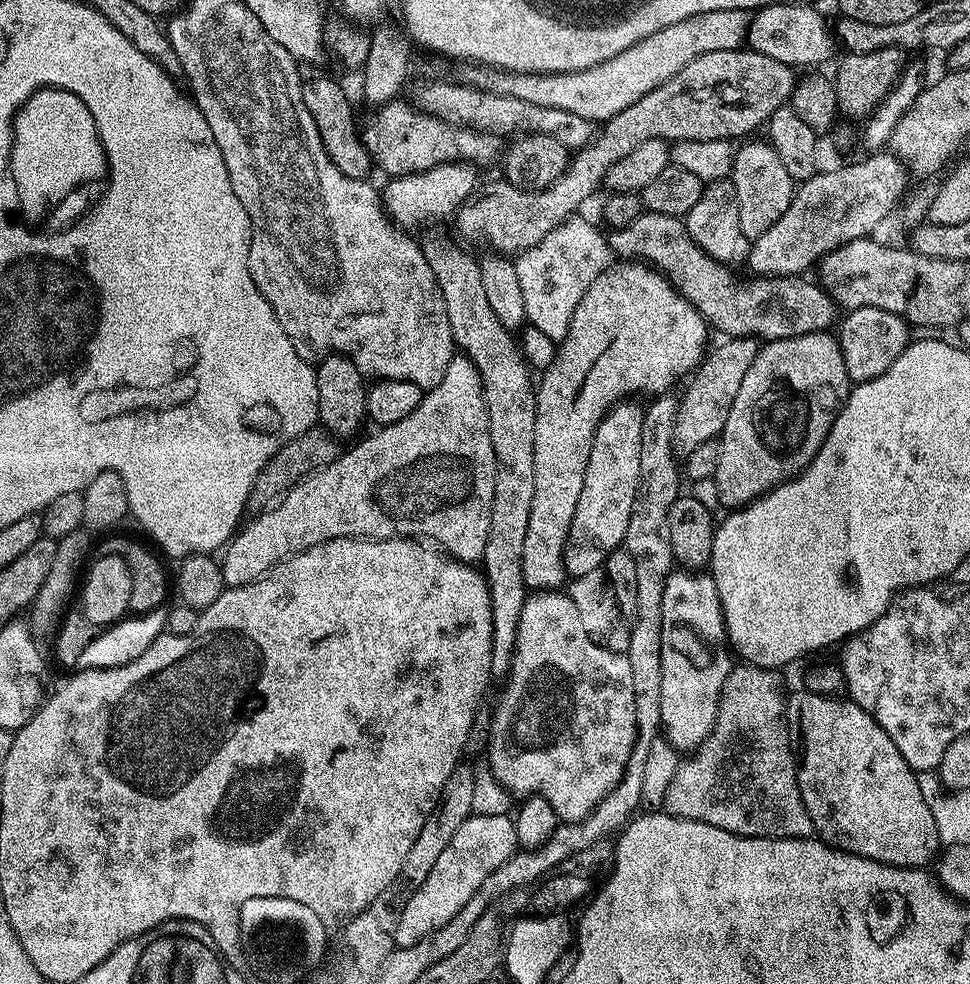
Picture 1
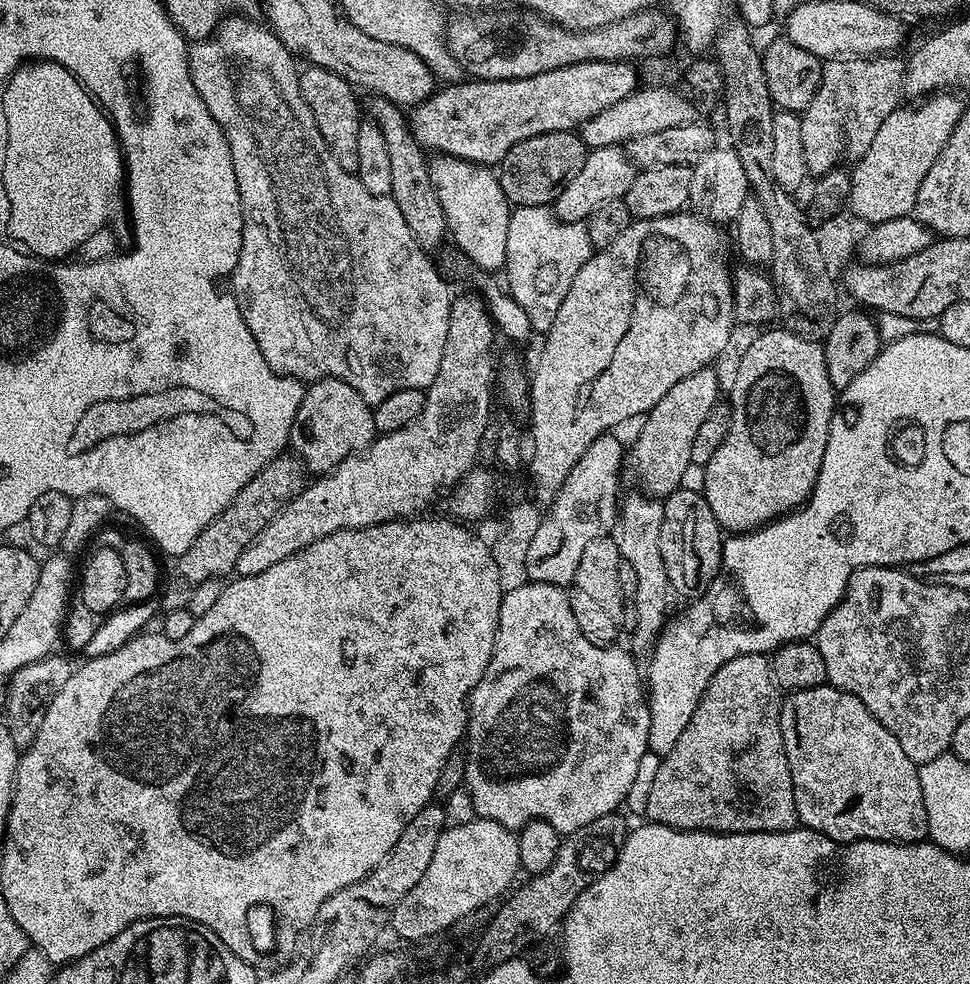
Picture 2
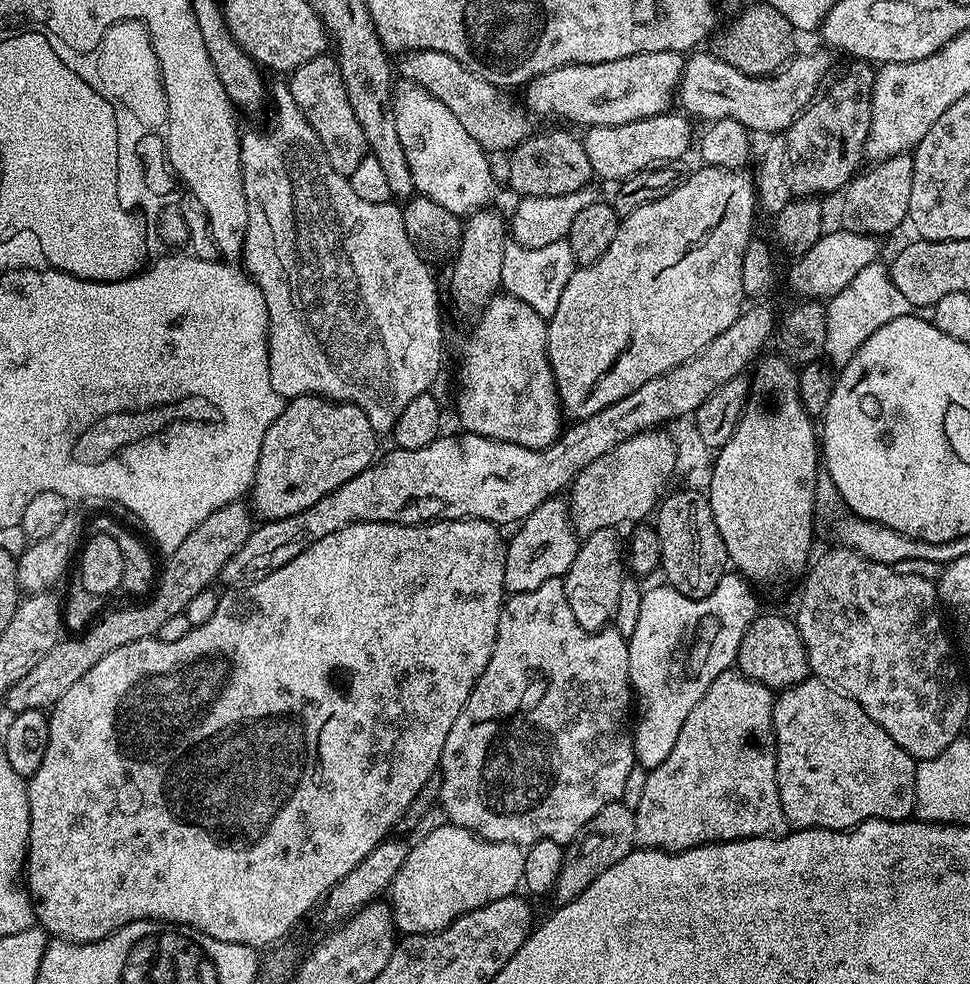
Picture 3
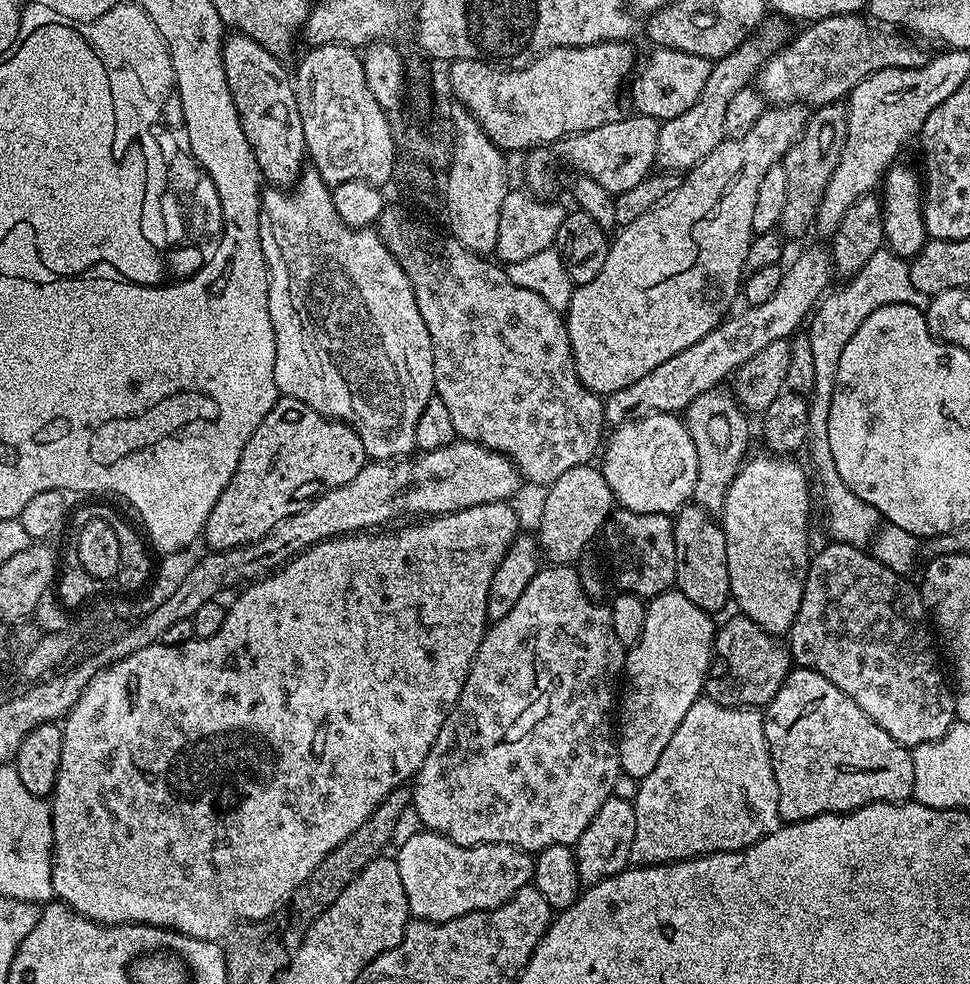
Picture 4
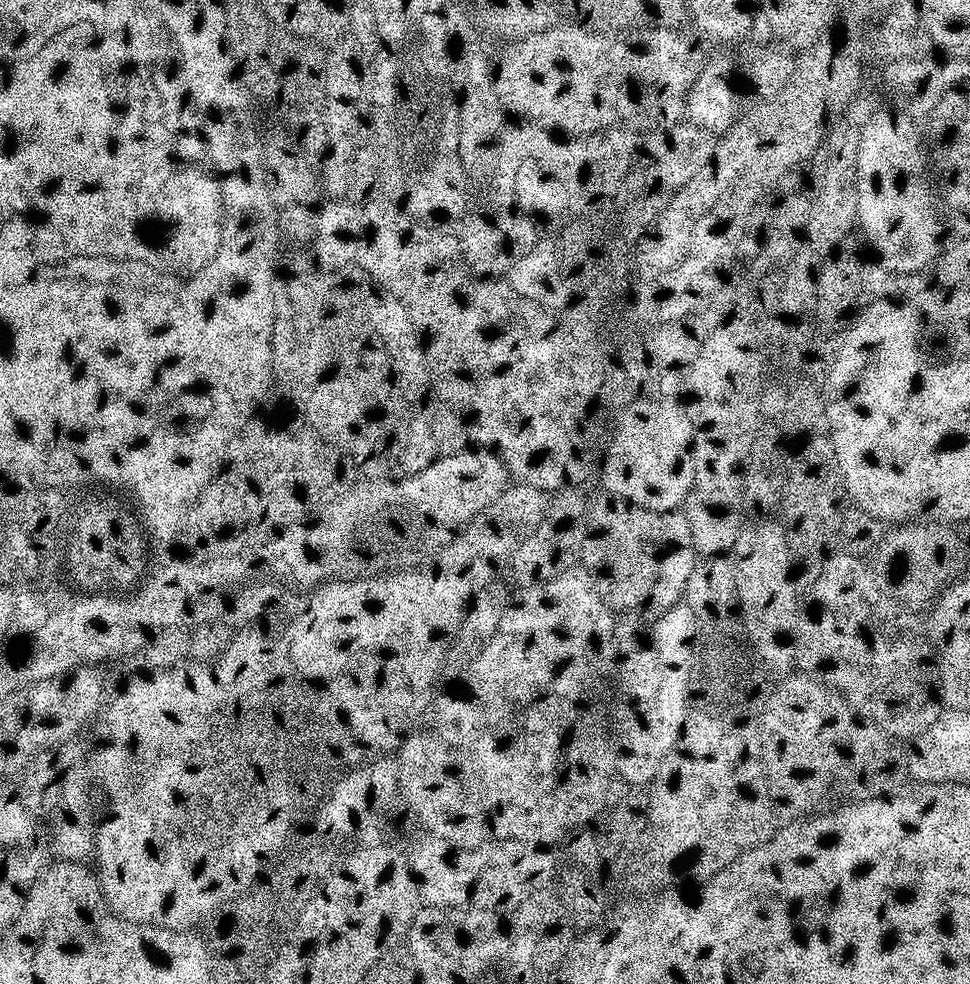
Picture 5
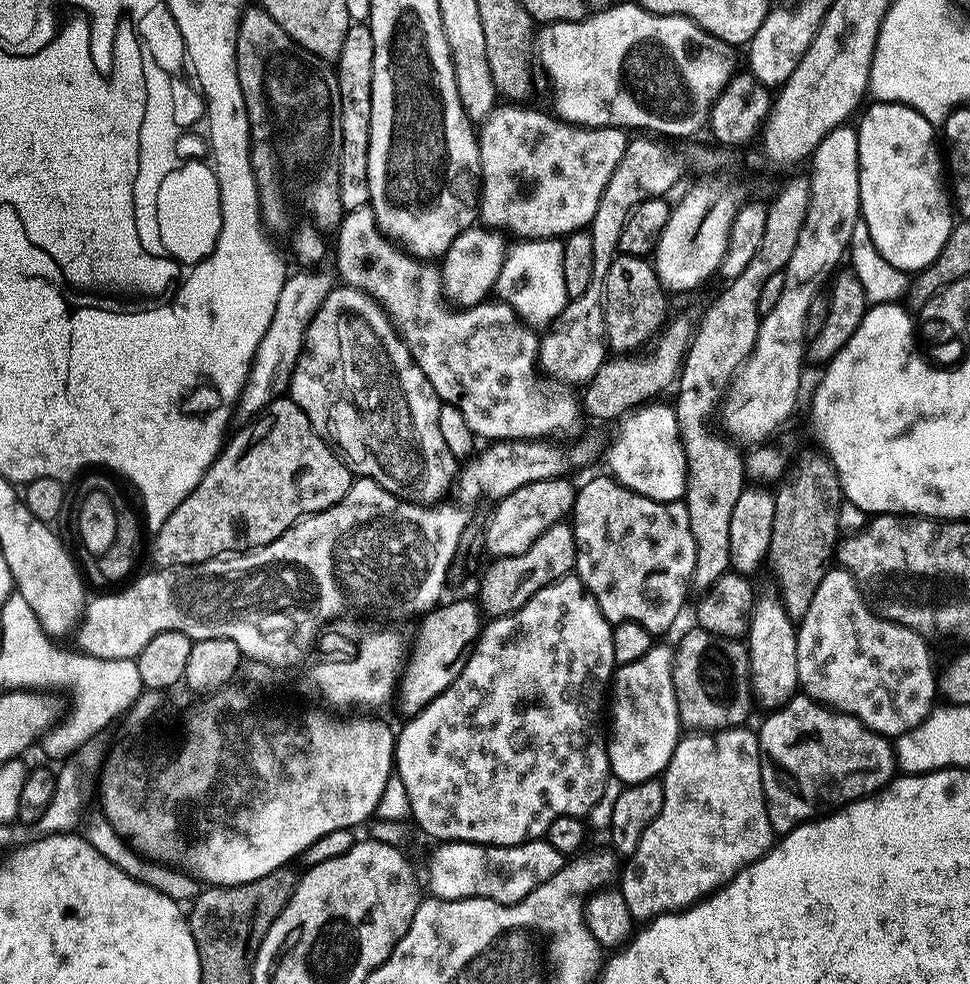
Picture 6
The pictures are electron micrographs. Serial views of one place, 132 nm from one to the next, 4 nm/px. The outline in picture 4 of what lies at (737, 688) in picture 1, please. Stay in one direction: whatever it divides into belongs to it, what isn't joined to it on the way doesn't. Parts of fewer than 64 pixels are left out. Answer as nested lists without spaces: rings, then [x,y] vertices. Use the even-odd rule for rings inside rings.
[[[707,698],[696,700],[694,706],[690,706],[690,710],[686,710],[686,718],[682,718],[682,722],[678,722],[678,730],[674,730],[674,738],[670,738],[670,742],[666,742],[666,748],[662,750],[662,758],[658,758],[658,762],[652,765],[650,774],[646,774],[646,778],[639,781],[639,788],[634,803],[636,805],[636,829],[634,830],[634,846],[632,847],[631,863],[636,866],[643,866],[645,864],[674,864],[677,860],[693,860],[695,856],[709,856],[712,852],[742,852],[750,845],[758,843],[762,838],[774,834],[781,828],[782,821],[780,811],[778,810],[778,782],[774,778],[772,759],[768,753],[768,743],[766,742],[766,734],[764,733],[763,711],[755,708],[727,708],[726,706],[718,706],[715,702]]]

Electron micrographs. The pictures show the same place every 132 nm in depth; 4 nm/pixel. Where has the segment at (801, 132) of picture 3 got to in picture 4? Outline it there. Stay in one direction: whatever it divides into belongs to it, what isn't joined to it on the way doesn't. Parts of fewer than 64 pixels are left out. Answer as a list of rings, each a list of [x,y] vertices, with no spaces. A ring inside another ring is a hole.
[[[843,103],[822,104],[813,112],[816,113],[807,117],[802,134],[782,161],[786,170],[786,203],[782,206],[778,228],[789,241],[813,231],[822,194],[826,194],[826,184],[830,182],[830,174],[834,174],[834,166],[838,166],[838,158],[846,142],[848,109]]]

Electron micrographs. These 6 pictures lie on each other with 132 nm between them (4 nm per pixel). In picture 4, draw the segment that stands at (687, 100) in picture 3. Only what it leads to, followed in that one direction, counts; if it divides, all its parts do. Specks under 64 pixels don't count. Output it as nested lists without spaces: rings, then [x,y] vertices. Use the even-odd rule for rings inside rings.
[[[860,14],[851,16],[831,16],[821,20],[813,20],[800,37],[789,39],[788,43],[772,55],[764,63],[755,77],[754,84],[765,101],[772,106],[787,106],[799,104],[801,106],[819,106],[822,104],[834,104],[843,101],[849,92],[858,86],[870,74],[887,68],[917,68],[922,66],[926,59],[926,53],[919,48],[919,43],[900,36],[887,36],[876,28],[871,28]]]

